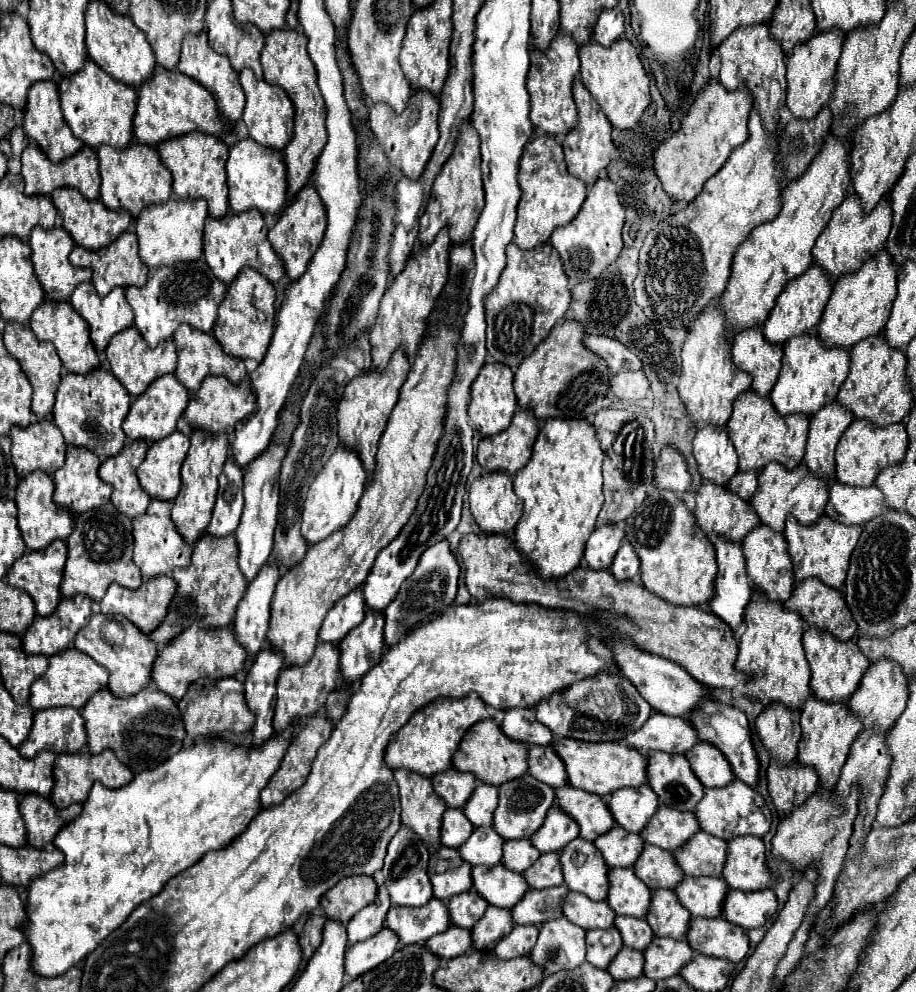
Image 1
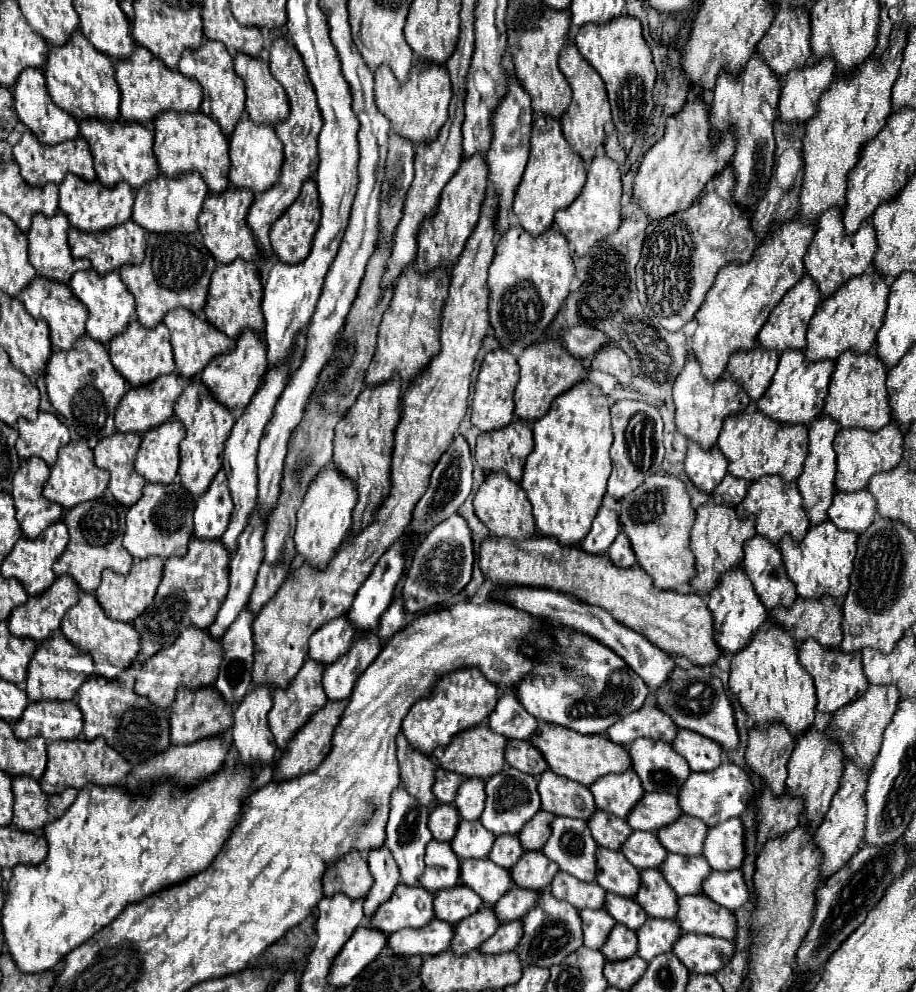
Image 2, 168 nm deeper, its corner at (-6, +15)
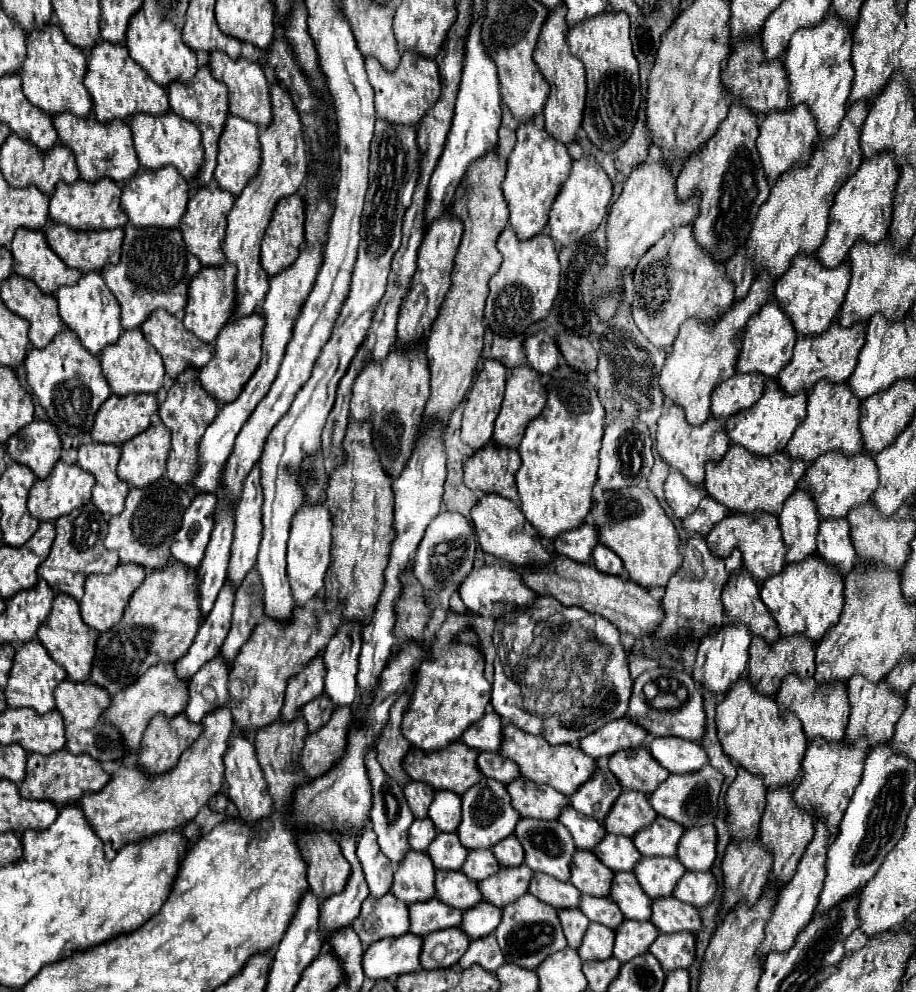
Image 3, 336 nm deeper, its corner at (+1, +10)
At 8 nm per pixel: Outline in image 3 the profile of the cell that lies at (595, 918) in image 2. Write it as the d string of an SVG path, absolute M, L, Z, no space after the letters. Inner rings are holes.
M578 908L558 910L558 920L562 924L562 930L564 930L568 946L576 948L578 942L582 940L582 934L586 932L586 926L590 924L590 920Z

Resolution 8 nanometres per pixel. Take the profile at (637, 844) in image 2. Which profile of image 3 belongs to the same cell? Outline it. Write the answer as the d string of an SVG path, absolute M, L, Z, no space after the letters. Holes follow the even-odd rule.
M606 834L592 854L608 866L612 872L632 872L634 862L638 862L638 850L632 844L632 838L618 838L616 834Z

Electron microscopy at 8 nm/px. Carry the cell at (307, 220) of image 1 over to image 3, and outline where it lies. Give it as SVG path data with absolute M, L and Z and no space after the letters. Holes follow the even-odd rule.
M300 194L282 198L276 204L260 250L260 264L268 276L280 274L298 258L300 244L304 242L304 220Z

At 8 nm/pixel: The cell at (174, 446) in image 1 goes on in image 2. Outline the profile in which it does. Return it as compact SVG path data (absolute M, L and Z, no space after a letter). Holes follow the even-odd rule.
M177 417L149 429L143 435L135 459L135 471L147 481L169 483L179 469L179 443L185 439L185 427Z

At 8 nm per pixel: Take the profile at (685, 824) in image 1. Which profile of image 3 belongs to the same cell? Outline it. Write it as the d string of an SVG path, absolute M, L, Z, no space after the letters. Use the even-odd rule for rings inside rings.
M624 790L604 818L604 828L610 834L634 836L636 830L654 822L654 818L656 814L654 808L650 808L650 804L646 802L646 794Z

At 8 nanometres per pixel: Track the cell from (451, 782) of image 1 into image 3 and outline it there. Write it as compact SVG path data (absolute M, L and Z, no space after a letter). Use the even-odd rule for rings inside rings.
M410 782L404 786L404 794L414 818L426 818L426 810L434 800L434 788L422 782Z

